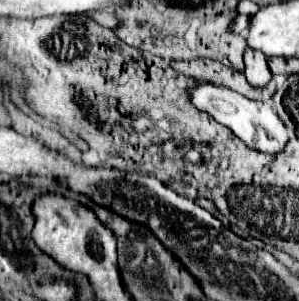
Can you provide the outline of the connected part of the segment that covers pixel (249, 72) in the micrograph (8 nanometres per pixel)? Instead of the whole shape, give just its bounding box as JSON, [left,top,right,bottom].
[244,47,272,87]

